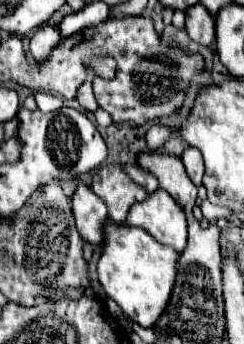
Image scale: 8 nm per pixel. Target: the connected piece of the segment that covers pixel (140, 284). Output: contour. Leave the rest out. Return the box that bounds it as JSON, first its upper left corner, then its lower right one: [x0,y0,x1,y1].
[97,221,177,327]

